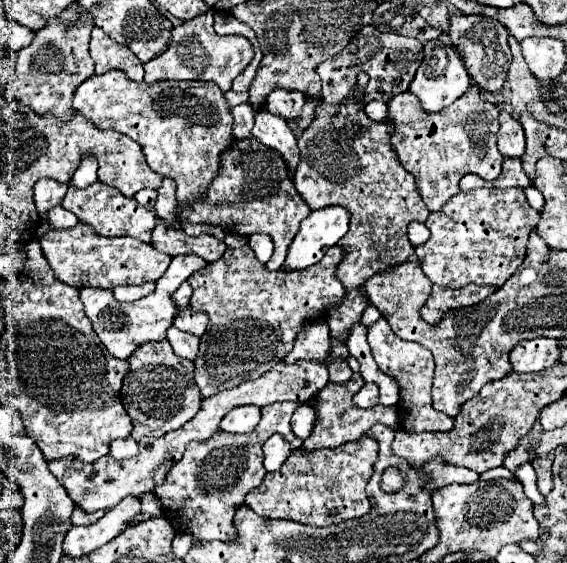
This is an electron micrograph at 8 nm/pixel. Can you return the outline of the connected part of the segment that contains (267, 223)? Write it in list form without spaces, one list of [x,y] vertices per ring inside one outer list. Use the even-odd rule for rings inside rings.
[[[254,136],[244,138],[244,140],[234,138],[232,142],[236,142],[236,144],[220,154],[218,176],[210,182],[210,186],[204,192],[204,196],[196,198],[196,200],[190,200],[184,206],[178,204],[176,206],[176,220],[178,222],[192,222],[192,224],[216,224],[216,226],[222,226],[226,232],[240,234],[240,236],[268,234],[274,240],[274,253],[266,267],[270,271],[276,271],[282,266],[282,262],[286,260],[288,248],[290,248],[294,236],[298,234],[300,222],[310,214],[310,206],[304,202],[304,198],[294,188],[294,182],[290,178],[288,166],[284,162],[284,158],[280,154],[276,154],[276,150],[266,148]]]

